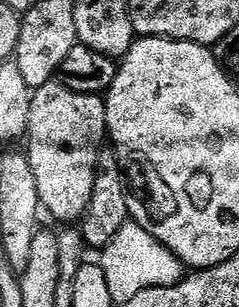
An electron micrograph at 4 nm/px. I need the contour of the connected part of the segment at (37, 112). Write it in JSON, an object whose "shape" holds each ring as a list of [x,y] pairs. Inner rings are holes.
{"shape":[[[56,78],[45,82],[45,86],[34,89],[31,98],[31,127],[29,141],[31,152],[29,159],[37,174],[39,198],[44,205],[51,207],[51,212],[63,222],[75,222],[86,213],[89,202],[95,193],[95,178],[101,167],[101,153],[104,151],[103,139],[108,139],[107,131],[107,101],[95,92],[82,92],[82,87]]]}

